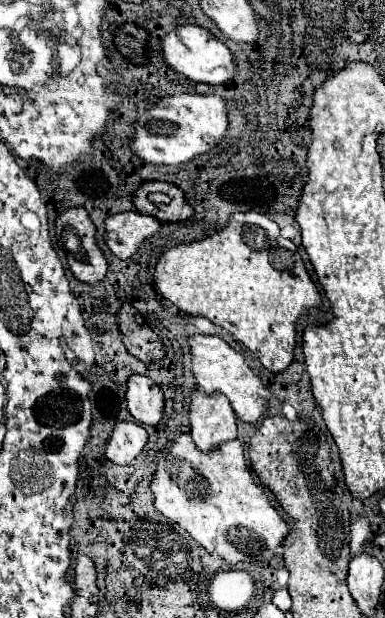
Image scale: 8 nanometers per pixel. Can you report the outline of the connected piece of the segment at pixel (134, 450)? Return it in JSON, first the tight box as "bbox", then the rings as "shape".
{"bbox":[106,421,148,465],"shape":[[[116,421],[110,439],[106,443],[106,457],[112,463],[126,465],[136,455],[142,453],[146,441],[148,441],[148,433],[142,425],[134,421]]]}

